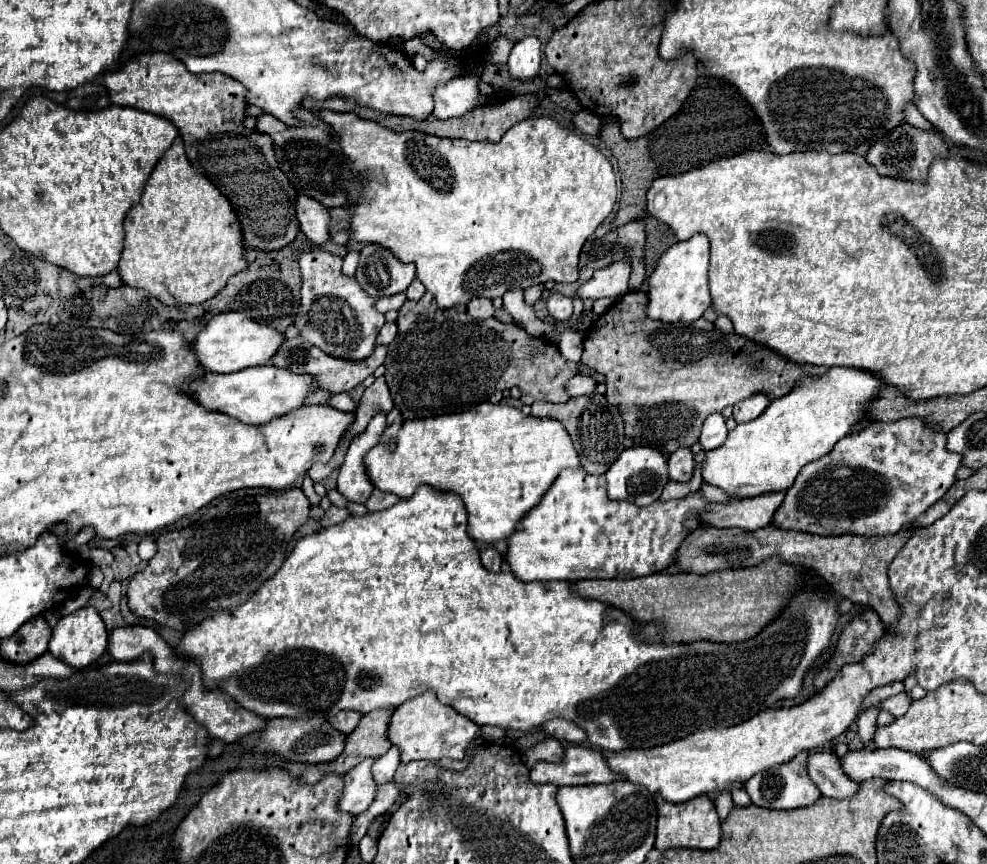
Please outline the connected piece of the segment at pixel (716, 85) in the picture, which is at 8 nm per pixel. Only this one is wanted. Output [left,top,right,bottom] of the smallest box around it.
[599,76,767,268]

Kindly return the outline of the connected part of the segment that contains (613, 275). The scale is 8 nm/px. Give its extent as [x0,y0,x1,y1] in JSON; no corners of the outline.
[579,258,631,300]

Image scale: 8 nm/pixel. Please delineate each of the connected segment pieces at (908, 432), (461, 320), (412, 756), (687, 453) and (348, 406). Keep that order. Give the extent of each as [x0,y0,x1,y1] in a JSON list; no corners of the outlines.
[[773,418,961,536],[385,294,579,418],[389,690,481,762],[669,448,695,482],[329,394,357,412]]

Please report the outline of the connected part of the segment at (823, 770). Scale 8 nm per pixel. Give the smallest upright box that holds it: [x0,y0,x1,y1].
[807,752,857,798]

